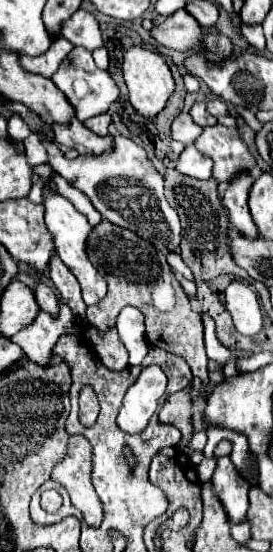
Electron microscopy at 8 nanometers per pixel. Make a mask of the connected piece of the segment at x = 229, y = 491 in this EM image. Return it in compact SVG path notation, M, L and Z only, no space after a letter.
M229 456L217 458L217 468L213 472L213 492L221 506L227 510L227 520L231 524L241 524L247 516L247 492L249 482L237 472Z

